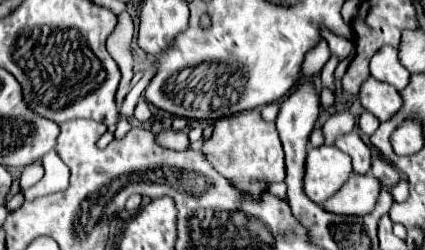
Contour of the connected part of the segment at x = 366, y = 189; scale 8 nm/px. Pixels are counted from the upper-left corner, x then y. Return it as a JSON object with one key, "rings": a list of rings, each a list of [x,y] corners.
{"rings":[[[352,174],[350,180],[322,206],[334,214],[366,214],[374,210],[382,182],[372,174]]]}

